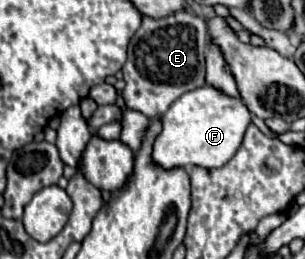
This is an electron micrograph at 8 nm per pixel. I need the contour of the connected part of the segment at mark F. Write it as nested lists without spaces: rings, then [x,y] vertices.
[[[211,85],[183,93],[163,115],[163,131],[153,145],[153,161],[165,169],[173,167],[221,167],[239,149],[243,135],[251,123],[251,111],[241,97],[231,99]]]

